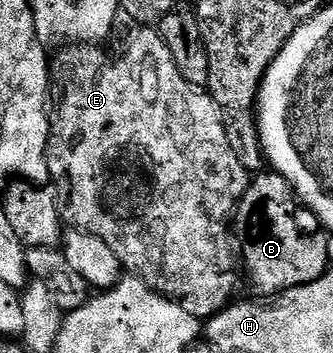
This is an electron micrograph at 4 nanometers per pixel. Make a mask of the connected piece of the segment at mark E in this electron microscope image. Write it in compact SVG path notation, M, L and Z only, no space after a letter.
M144 28L139 33L117 62L111 62L96 44L68 44L55 51L50 62L50 82L55 93L56 90L60 93L60 99L57 102L55 99L54 121L48 131L50 182L55 193L62 199L62 218L69 227L85 230L90 236L98 236L98 240L110 244L114 256L118 256L121 267L129 275L142 279L156 293L163 294L186 308L190 316L207 320L220 313L237 297L236 285L242 282L238 250L230 237L230 219L235 215L240 197L246 192L250 175L242 168L242 164L238 164L238 156L234 156L230 140L226 140L224 121L212 95L201 87L190 85L182 72L178 72L174 56L170 56L170 48L166 48L162 36L155 29Z

